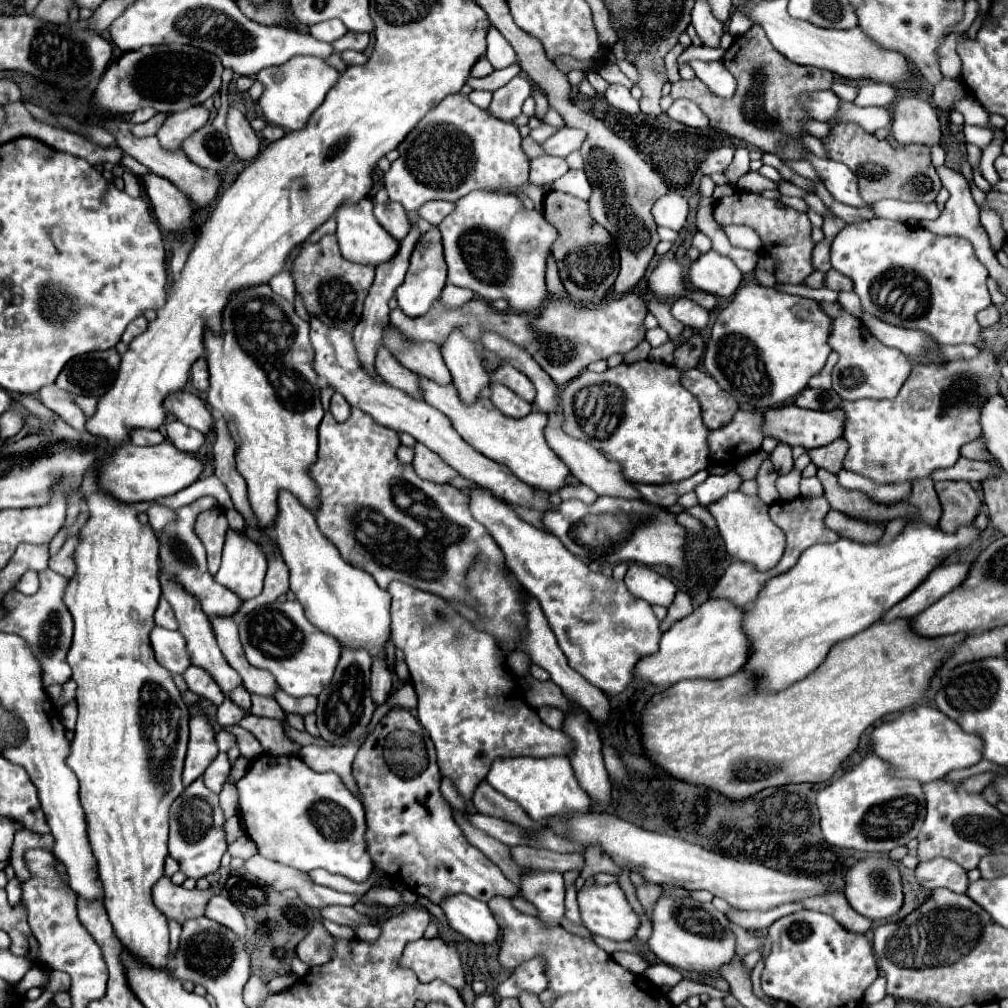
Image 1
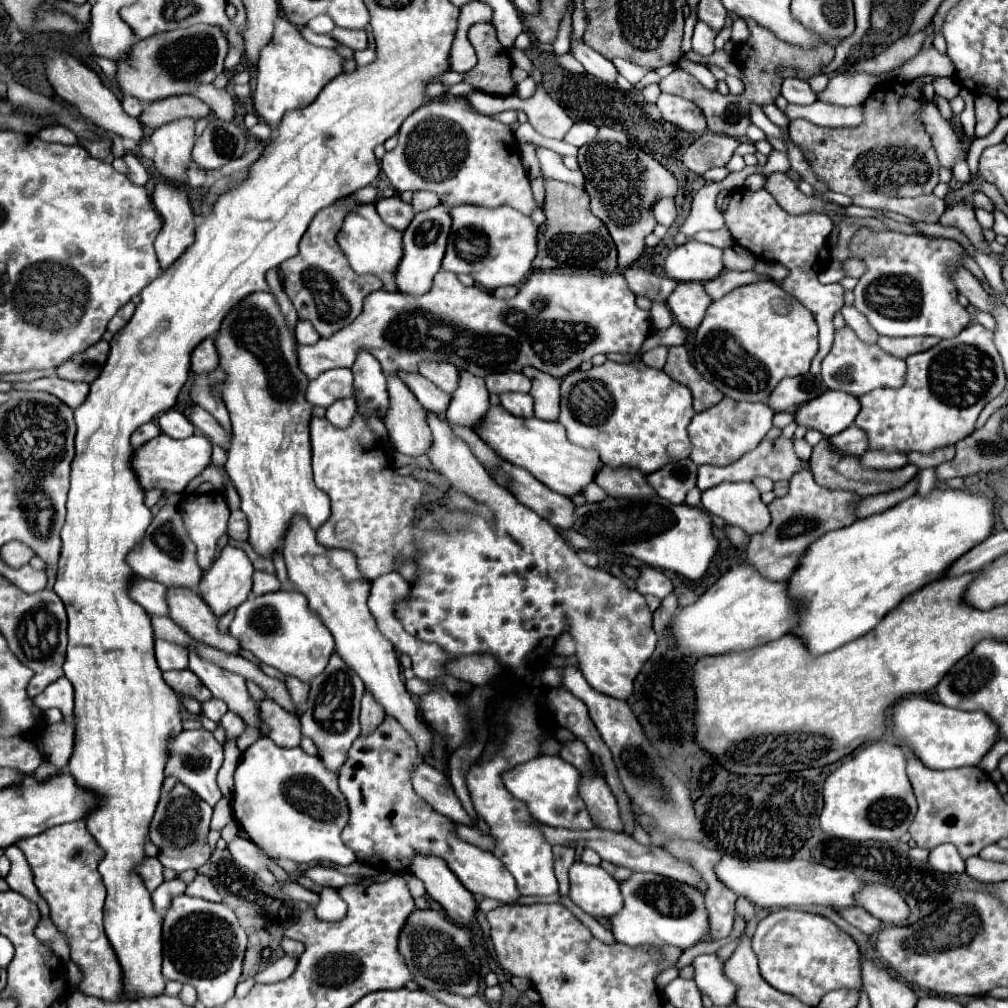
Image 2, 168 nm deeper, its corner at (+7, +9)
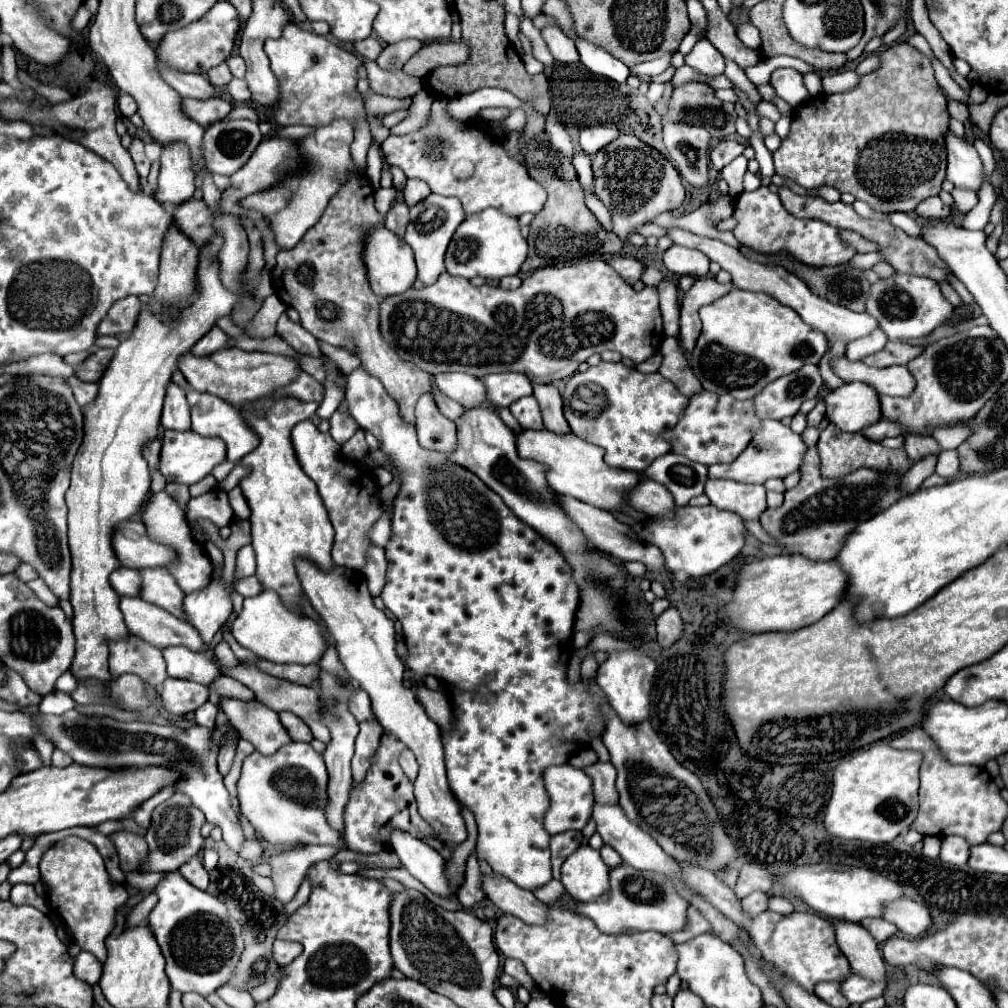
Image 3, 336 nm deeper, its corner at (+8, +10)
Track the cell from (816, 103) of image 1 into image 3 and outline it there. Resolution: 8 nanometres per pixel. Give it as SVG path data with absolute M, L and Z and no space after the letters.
M777 69L771 77L771 85L775 87L777 95L785 99L793 109L799 109L811 99L803 83L803 75L797 73L795 69Z

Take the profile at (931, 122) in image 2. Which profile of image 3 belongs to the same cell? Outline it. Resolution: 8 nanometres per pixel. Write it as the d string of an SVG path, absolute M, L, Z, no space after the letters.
M947 131L945 147L947 147L947 179L955 187L979 191L979 185L983 181L983 167L975 147L969 145L965 139L957 137L953 131Z

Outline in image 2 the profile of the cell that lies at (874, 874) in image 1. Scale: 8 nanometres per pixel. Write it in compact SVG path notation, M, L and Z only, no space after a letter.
M866 884L858 894L856 894L858 904L880 918L886 926L904 926L908 924L910 908L906 900L892 888L882 886L882 884Z

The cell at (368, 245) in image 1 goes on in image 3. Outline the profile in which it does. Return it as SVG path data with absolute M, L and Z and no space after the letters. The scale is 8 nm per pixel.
M385 227L367 229L365 235L367 237L363 237L363 263L365 263L365 271L367 271L371 289L383 299L387 295L403 293L409 287L413 287L417 269L415 269L415 259L411 255L411 247L405 243L405 239L401 239L399 235L391 233Z

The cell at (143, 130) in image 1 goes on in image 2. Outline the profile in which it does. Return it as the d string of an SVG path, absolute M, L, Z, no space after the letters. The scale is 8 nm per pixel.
M170 96L164 100L152 102L152 106L140 114L140 122L148 128L158 128L162 124L180 120L180 118L206 118L210 116L210 108L194 96Z

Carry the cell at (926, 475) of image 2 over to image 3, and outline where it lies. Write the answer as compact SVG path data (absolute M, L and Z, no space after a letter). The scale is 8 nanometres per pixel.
M943 451L937 459L937 469L935 469L937 475L941 477L955 477L959 473L959 459L957 459L957 453L955 451Z

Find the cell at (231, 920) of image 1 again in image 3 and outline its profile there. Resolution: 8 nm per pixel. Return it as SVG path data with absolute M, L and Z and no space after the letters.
M195 855L191 861L187 861L187 865L181 865L179 873L197 889L207 889L209 885L209 873L205 871L203 863L201 863L201 855Z

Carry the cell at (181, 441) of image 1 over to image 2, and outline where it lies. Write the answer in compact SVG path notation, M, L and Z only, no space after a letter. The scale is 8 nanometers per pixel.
M170 408L168 412L162 412L158 416L158 426L164 434L168 434L170 438L188 438L194 434L194 426L188 422L188 418L178 410L178 408Z

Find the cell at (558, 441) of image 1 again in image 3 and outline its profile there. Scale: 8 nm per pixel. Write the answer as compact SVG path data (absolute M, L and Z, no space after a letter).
M643 477L627 495L629 505L635 511L647 513L647 515L665 515L671 517L675 511L675 503L671 501L671 493L667 493L667 489L663 489L663 485L659 485L657 481L651 481L647 477Z

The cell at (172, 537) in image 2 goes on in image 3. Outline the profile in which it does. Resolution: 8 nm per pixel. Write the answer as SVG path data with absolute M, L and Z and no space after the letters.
M131 519L121 523L113 535L113 549L121 565L131 569L167 567L177 561L173 547L153 541L147 535L143 521Z

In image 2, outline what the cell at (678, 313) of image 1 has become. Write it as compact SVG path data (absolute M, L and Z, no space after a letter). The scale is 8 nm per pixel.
M684 282L668 296L668 308L684 330L696 330L710 306L710 298L702 282Z

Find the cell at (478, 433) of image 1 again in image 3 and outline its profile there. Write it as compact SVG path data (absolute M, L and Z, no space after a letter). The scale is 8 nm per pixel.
M521 429L517 433L517 453L521 459L541 463L547 469L545 477L549 481L549 487L559 495L577 497L579 501L609 511L619 511L619 507L627 503L629 489L633 489L633 485L637 485L643 477L625 469L607 467L603 461L603 449L581 439L575 433L559 435L549 429Z

